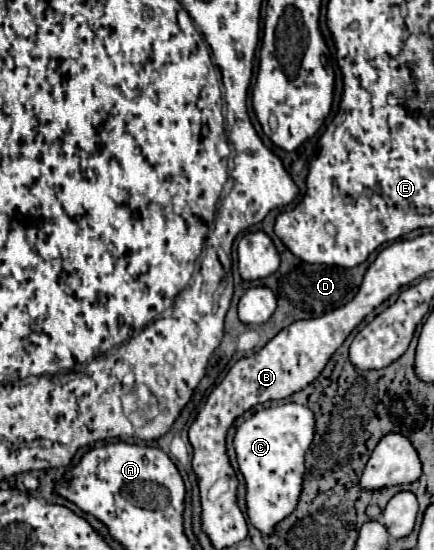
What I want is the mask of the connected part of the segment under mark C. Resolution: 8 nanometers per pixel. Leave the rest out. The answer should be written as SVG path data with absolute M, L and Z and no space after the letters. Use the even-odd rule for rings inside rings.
M284 403L262 409L244 421L234 435L238 465L246 477L248 517L262 533L272 533L274 525L294 511L302 489L304 453L314 437L314 415L308 407Z

